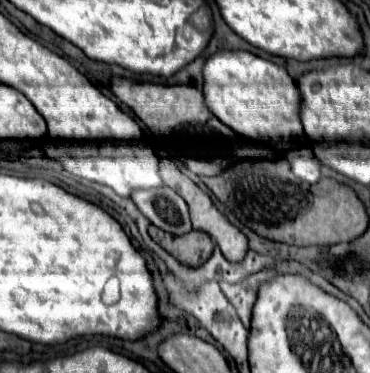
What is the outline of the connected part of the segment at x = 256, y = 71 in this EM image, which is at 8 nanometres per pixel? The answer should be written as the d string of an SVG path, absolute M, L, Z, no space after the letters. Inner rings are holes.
M218 51L204 65L204 105L246 139L290 139L300 123L300 89L284 67L248 51Z

